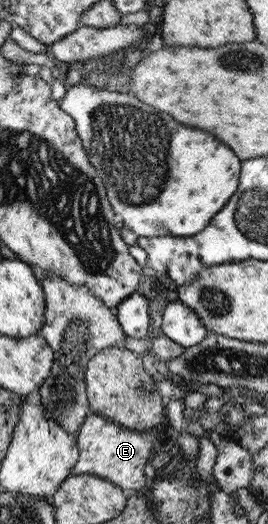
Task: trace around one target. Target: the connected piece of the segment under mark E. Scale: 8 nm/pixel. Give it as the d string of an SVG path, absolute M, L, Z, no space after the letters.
M89 413L76 435L78 456L71 466L71 475L93 475L107 480L126 492L135 492L145 485L144 466L155 445L163 438L165 426L149 430L125 429L113 421Z

